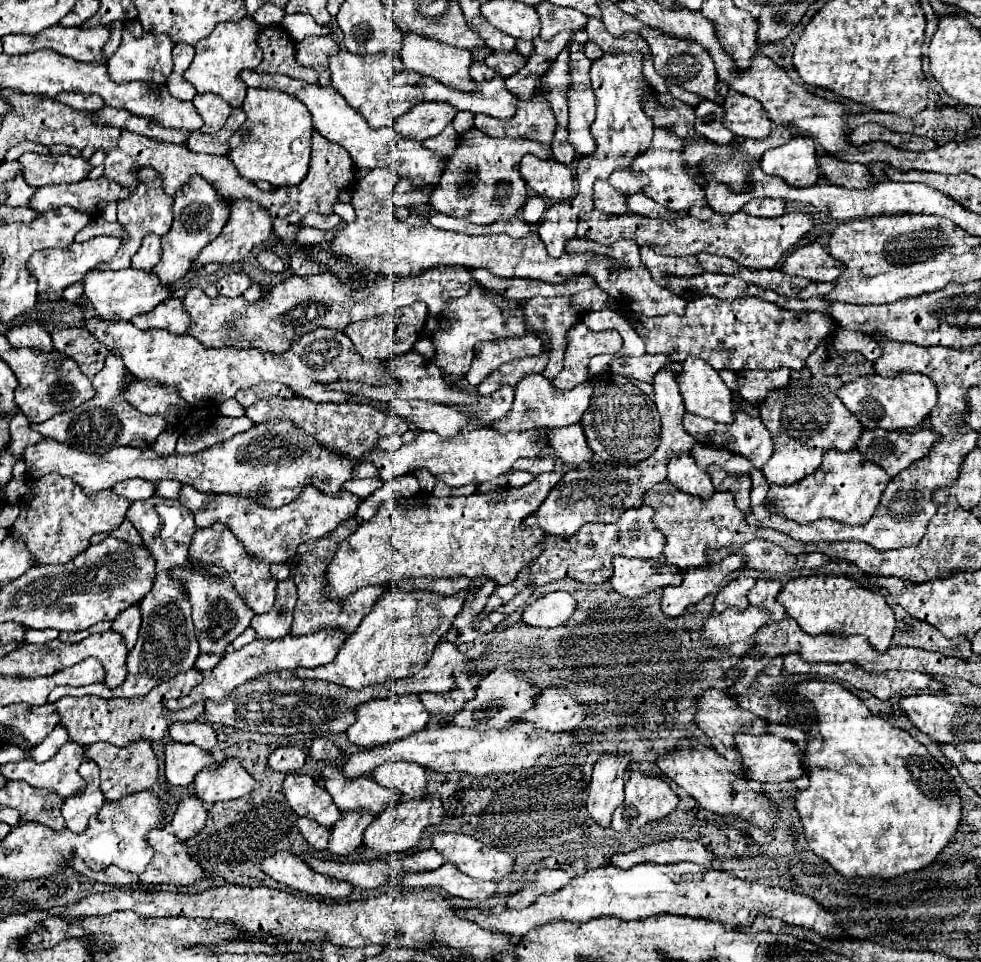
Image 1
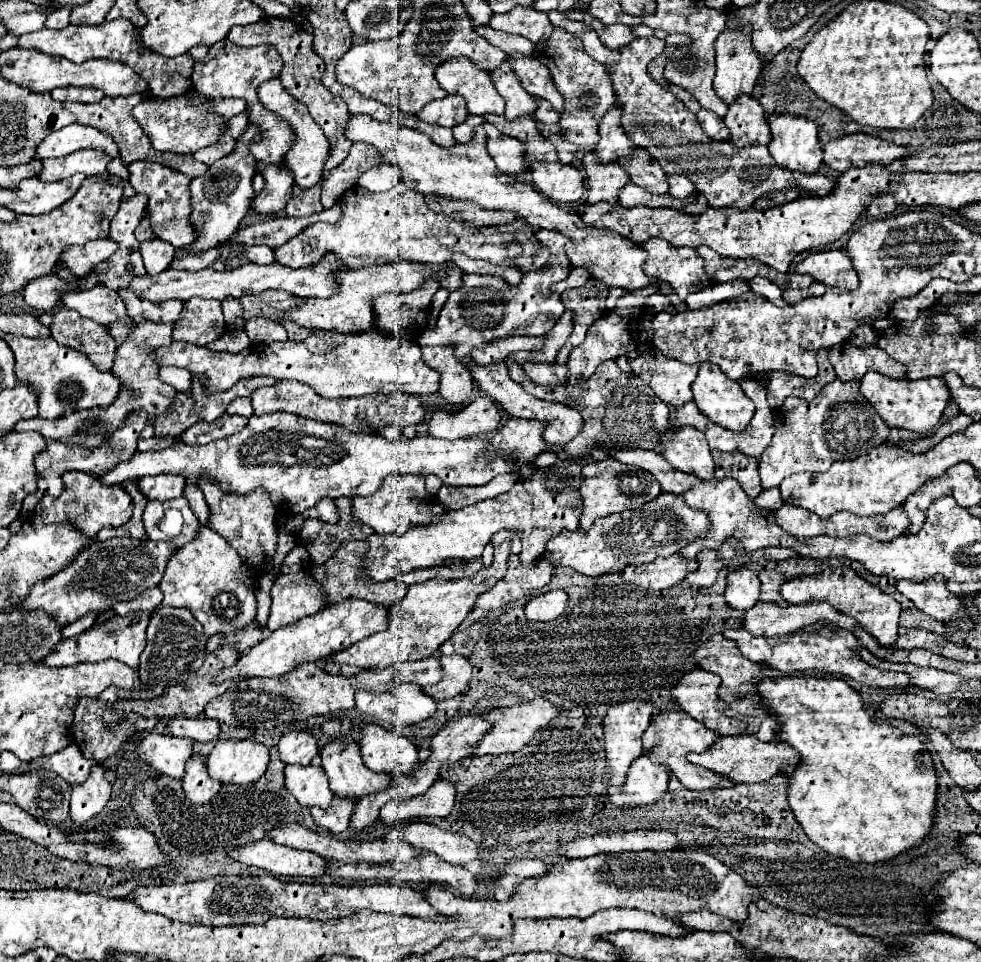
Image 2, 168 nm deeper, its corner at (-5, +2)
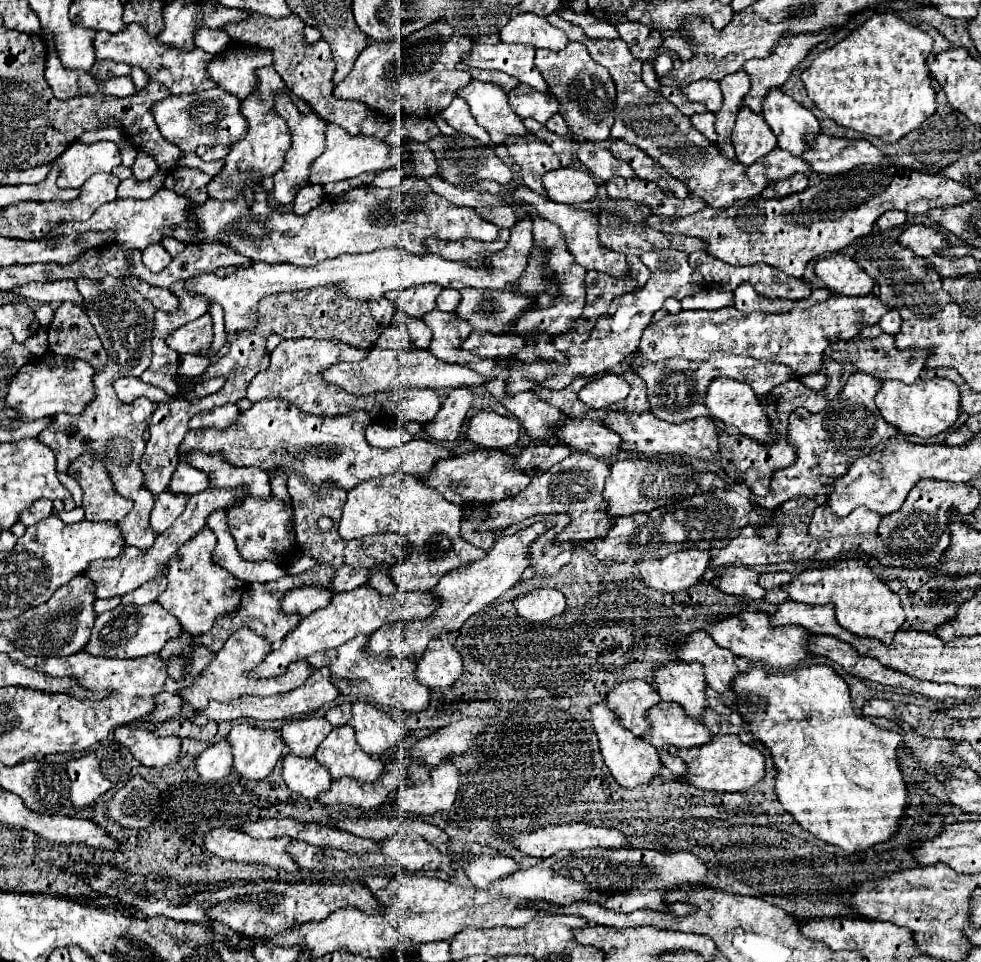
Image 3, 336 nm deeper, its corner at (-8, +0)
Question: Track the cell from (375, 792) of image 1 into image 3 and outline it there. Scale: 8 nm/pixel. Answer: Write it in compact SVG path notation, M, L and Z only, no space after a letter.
M349 725L333 729L317 747L315 759L329 769L335 781L341 777L353 777L361 783L373 783L379 781L385 771L381 761L371 759L359 749L355 731Z

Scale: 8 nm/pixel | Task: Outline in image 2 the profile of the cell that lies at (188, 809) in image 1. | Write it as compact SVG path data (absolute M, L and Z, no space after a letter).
M192 755L192 759L186 763L186 773L182 777L186 799L194 805L208 803L220 789L222 783L212 779L206 769L206 757L204 755Z

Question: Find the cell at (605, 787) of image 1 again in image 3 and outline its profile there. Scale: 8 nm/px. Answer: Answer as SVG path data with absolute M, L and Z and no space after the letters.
M633 679L619 683L607 695L607 705L613 709L619 725L633 731L635 735L643 737L649 731L649 709L661 701L659 693L653 685Z

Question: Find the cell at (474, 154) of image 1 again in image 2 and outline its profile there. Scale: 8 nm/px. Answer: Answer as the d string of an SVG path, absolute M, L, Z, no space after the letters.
M484 123L484 129L488 131L488 153L492 155L496 167L512 179L524 179L526 167L522 163L522 151L526 145L522 145L522 141L502 135L490 123Z

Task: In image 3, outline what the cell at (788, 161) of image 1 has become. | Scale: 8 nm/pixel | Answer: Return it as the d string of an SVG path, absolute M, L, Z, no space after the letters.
M771 89L767 93L761 113L777 137L777 147L795 157L801 157L811 149L807 137L821 133L817 117L789 95L781 93L781 89Z

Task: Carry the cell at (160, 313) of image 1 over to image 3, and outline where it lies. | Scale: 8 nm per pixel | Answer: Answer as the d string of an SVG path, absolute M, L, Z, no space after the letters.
M127 277L125 279L127 285L131 285L133 289L137 289L147 301L151 301L155 305L155 309L165 311L165 313L175 313L179 309L179 299L169 291L169 289L161 289L161 287L153 287L141 279L135 277Z

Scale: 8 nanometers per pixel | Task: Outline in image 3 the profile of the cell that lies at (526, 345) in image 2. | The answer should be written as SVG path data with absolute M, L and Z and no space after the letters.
M473 331L463 343L463 349L469 349L471 353L479 355L481 359L497 359L497 357L509 357L525 347L525 339L515 333L505 335L493 335L493 333L481 333Z

